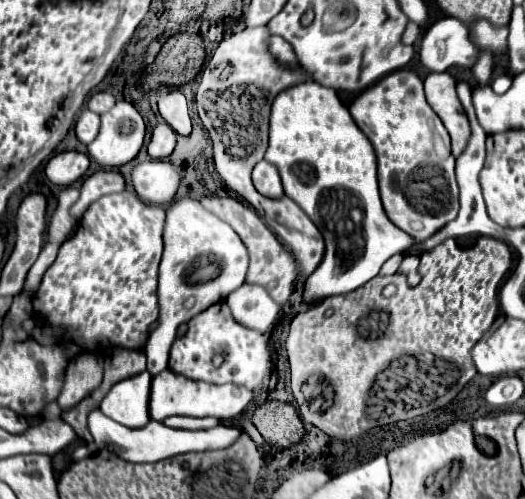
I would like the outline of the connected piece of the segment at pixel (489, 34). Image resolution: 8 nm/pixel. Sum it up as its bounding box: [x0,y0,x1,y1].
[470,21,508,53]

